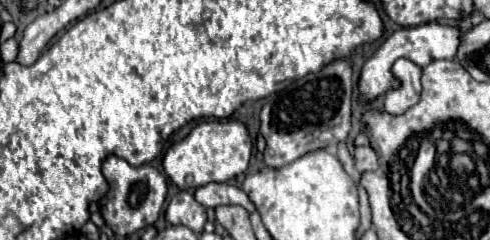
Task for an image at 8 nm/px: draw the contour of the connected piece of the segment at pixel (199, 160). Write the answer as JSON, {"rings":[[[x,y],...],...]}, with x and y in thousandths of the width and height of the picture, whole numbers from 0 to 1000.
{"rings":[[[422,500],[402,517],[378,583],[345,608],[341,642],[333,650],[333,708],[369,792],[390,792],[427,758],[463,758],[500,717],[512,667],[512,617],[516,600],[500,517],[484,500],[459,517]]]}

